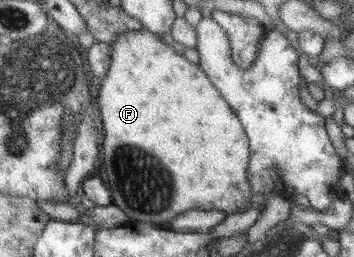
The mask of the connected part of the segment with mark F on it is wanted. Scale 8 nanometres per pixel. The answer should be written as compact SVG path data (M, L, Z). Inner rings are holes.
M148 30L127 31L119 33L109 43L109 66L106 75L101 79L97 97L98 109L102 119L102 159L104 171L108 175L108 185L111 192L112 204L126 214L128 219L146 221L146 223L160 224L170 222L179 213L189 209L222 210L225 215L249 209L251 207L250 186L246 182L246 169L249 163L249 141L244 133L239 119L232 113L226 100L217 92L208 76L196 65L188 62L182 54L174 49L173 45L164 44L160 37Z

